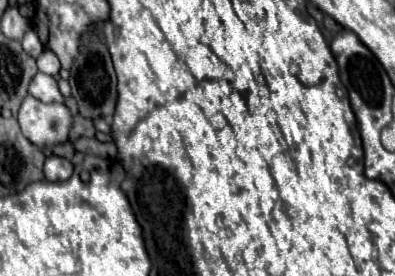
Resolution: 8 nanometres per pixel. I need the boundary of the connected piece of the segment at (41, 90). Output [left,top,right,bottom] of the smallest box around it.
[30,72,64,102]

